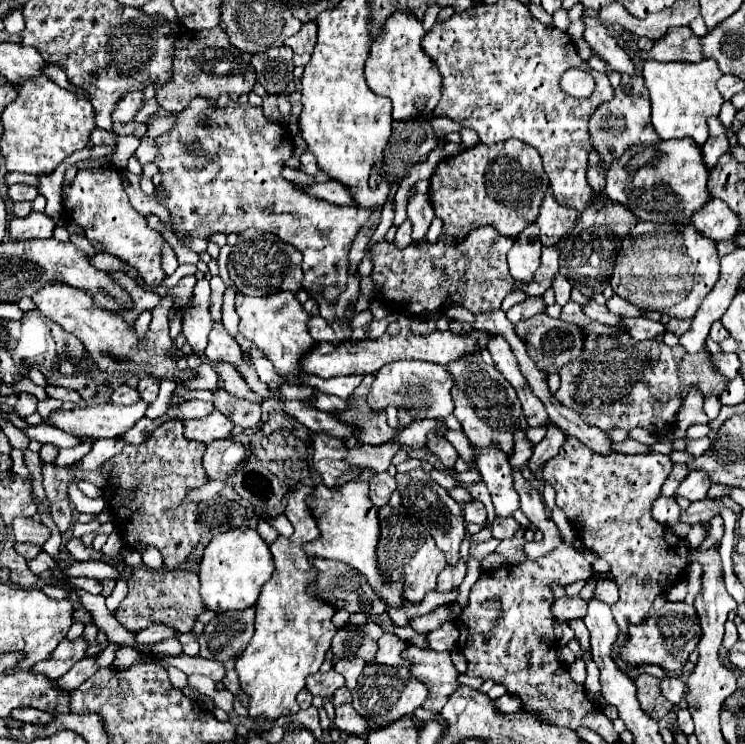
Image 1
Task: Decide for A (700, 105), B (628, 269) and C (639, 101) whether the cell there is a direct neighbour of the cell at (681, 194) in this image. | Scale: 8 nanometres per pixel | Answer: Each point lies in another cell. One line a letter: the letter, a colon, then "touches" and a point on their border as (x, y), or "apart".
A: touches (682, 138)
B: touches (664, 224)
C: touches (631, 147)

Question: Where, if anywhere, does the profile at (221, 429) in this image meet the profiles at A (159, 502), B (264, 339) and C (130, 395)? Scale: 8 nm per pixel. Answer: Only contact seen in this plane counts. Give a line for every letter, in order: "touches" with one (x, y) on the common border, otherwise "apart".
A: touches (190, 438)
B: apart
C: apart

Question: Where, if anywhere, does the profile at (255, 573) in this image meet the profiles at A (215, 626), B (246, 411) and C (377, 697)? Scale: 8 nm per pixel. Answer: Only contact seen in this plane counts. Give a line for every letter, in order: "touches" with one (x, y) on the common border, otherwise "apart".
A: touches (236, 609)
B: apart
C: apart

